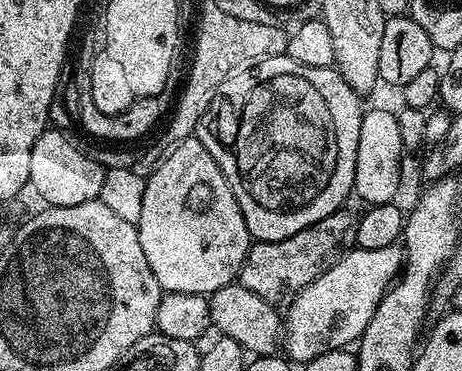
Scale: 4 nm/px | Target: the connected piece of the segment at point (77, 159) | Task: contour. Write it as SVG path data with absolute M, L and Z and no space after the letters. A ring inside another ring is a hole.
M48 127L33 143L33 156L29 163L30 188L44 197L48 206L73 207L77 203L96 200L103 186L104 166L86 157L62 129Z

